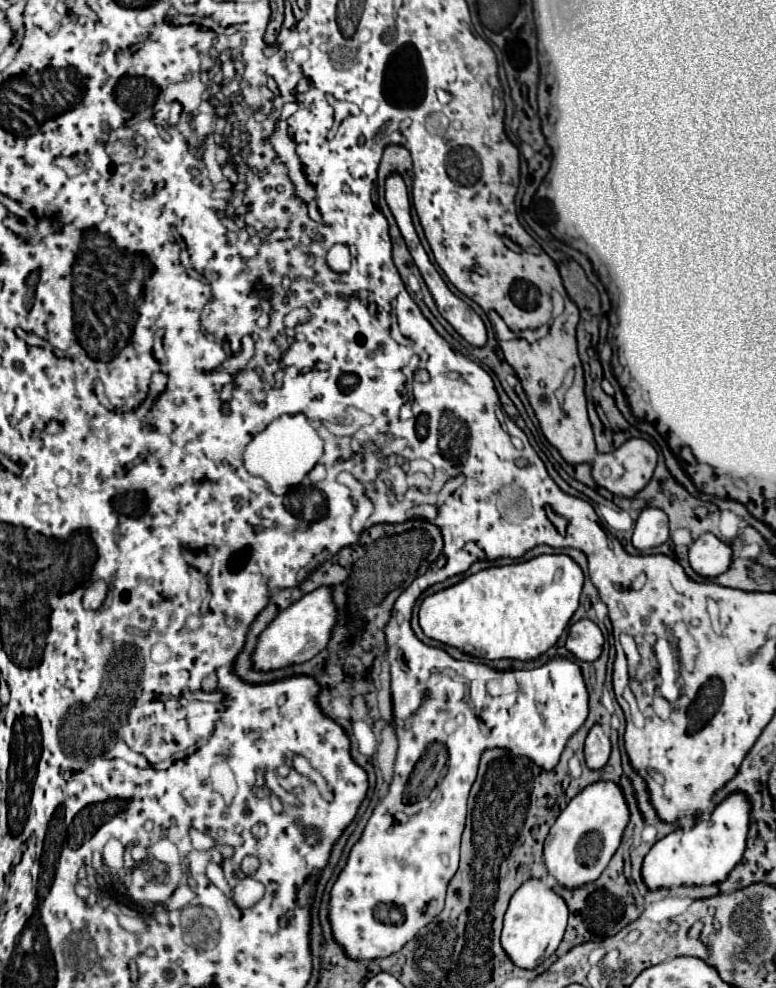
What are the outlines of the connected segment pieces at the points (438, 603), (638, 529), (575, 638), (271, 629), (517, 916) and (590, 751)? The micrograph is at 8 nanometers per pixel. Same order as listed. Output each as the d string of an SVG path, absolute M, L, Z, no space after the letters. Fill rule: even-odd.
M563 553L539 555L523 563L511 563L503 567L481 569L457 585L451 585L435 595L427 597L419 609L419 623L425 635L441 643L453 645L469 655L481 659L519 659L529 661L545 653L557 643L569 619L579 607L579 597L583 589L583 569L575 559Z
M647 507L641 511L639 519L635 521L635 533L633 533L633 545L639 551L653 549L669 539L669 517L665 511Z
M581 619L569 627L565 647L581 661L595 661L603 651L605 637L591 619Z
M315 589L303 595L283 613L279 613L279 617L275 617L275 621L271 621L271 625L261 633L257 641L257 649L253 653L255 669L271 671L271 669L279 669L285 665L309 661L311 657L315 657L327 647L331 633L337 625L337 617L339 617L339 611L335 609L331 589Z
M525 881L511 897L509 909L505 913L505 925L501 933L501 945L505 953L517 967L535 969L545 959L549 959L559 943L563 941L569 921L569 907L563 897L559 897L545 881Z
M593 725L585 741L585 761L589 769L603 769L611 755L611 739L601 725Z

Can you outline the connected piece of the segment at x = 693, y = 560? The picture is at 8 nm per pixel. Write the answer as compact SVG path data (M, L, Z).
M703 533L689 547L689 563L703 577L717 577L733 563L733 545L717 539L713 533Z

